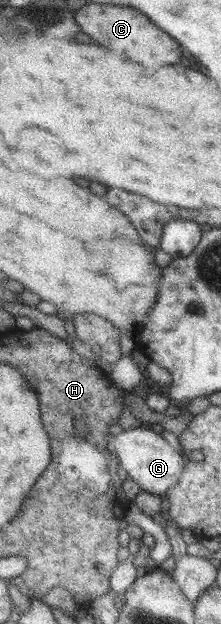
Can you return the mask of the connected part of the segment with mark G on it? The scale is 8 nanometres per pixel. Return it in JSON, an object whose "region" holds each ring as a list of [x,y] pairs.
{"region":[[[135,427],[113,435],[112,456],[118,458],[118,464],[127,476],[137,484],[140,490],[149,494],[165,494],[179,480],[184,469],[183,458],[160,435],[158,428]]]}

